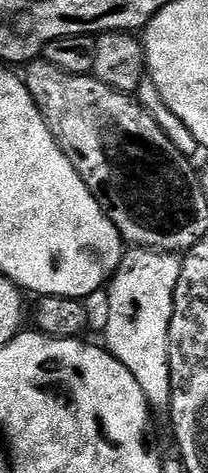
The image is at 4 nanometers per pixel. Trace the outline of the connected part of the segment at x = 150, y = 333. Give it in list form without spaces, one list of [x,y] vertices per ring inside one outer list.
[[[130,247],[107,284],[110,313],[103,331],[104,347],[131,370],[154,413],[166,413],[170,404],[169,327],[181,262],[182,257],[172,252]]]

